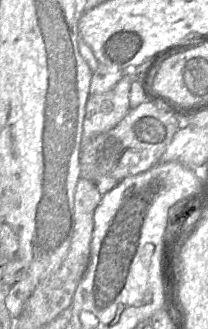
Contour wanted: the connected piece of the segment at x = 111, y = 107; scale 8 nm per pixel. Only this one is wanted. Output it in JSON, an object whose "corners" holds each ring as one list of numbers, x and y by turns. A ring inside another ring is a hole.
{"corners":[[124,75,107,92,89,96,83,124,84,140,91,140,111,130,128,114,131,110,129,95,133,80,129,75]]}

